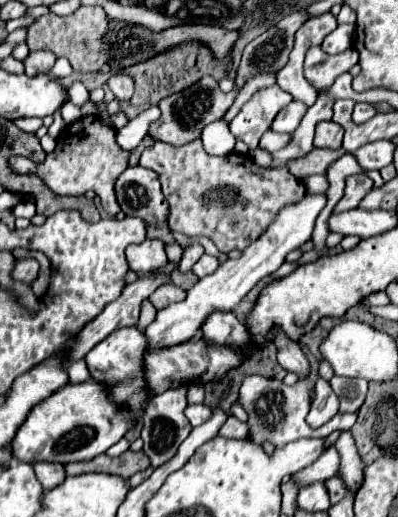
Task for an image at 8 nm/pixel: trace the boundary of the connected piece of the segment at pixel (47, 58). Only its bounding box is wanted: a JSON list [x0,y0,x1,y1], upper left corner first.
[24,51,56,75]

